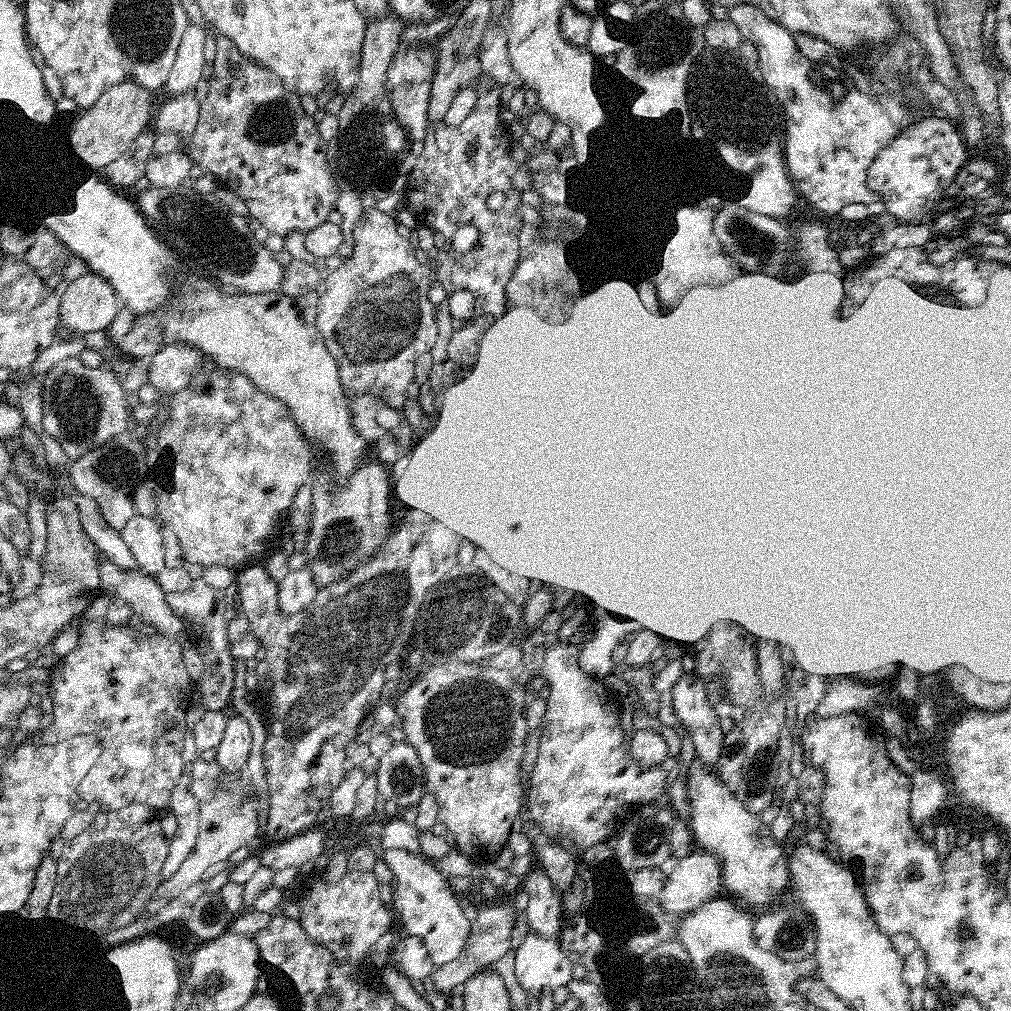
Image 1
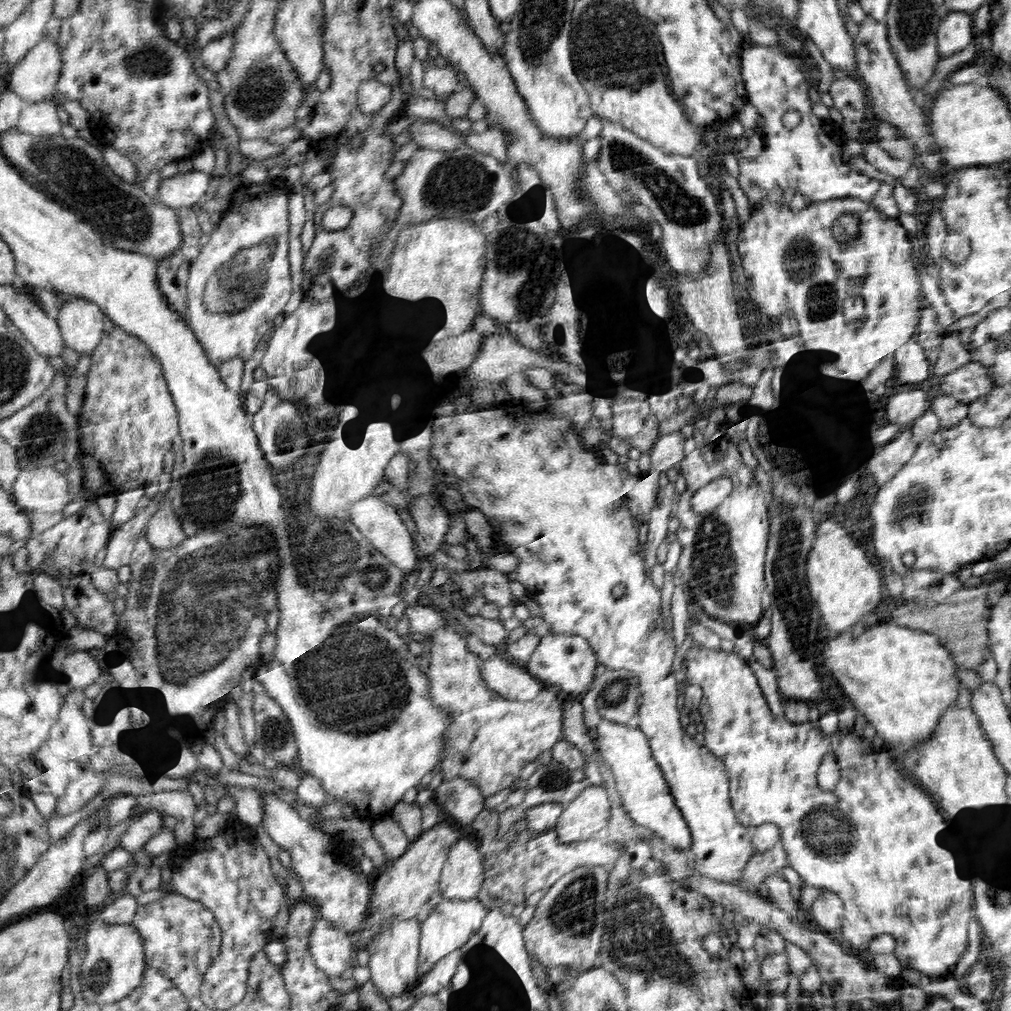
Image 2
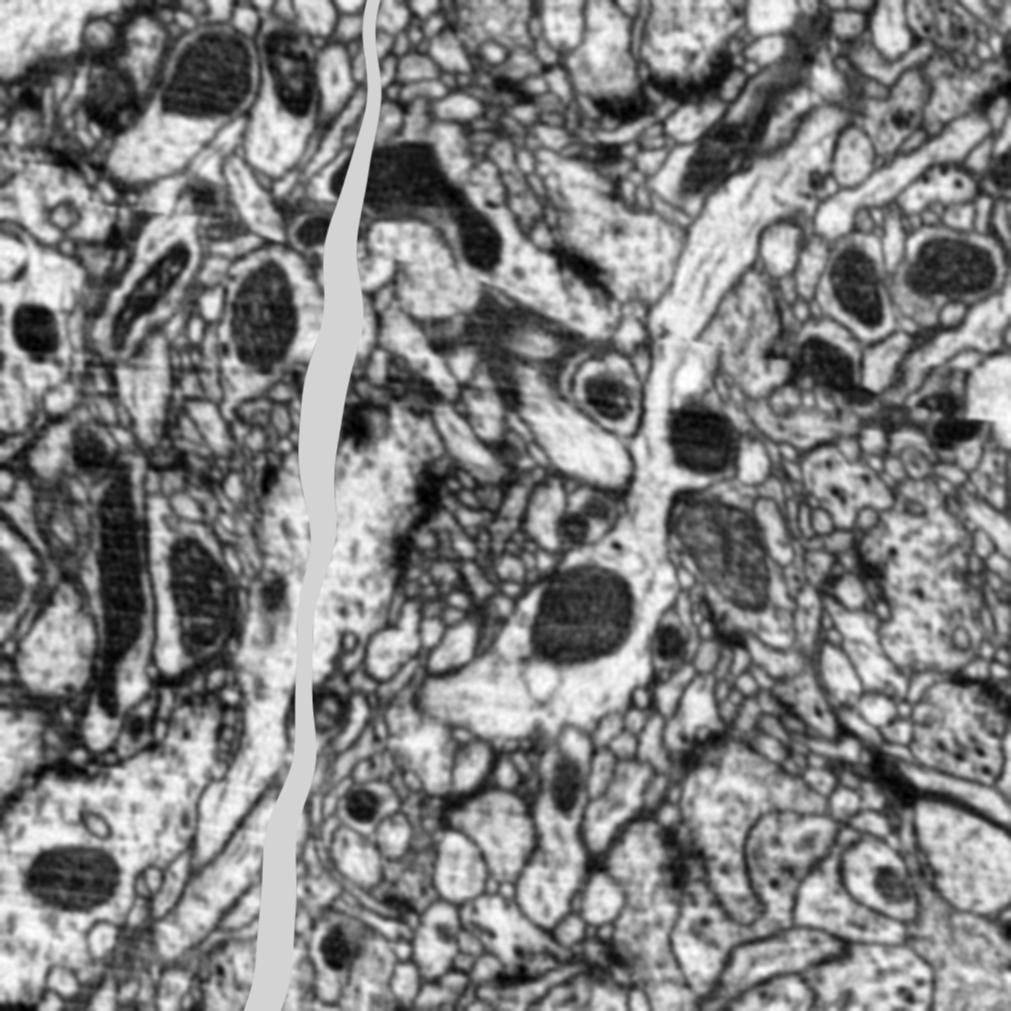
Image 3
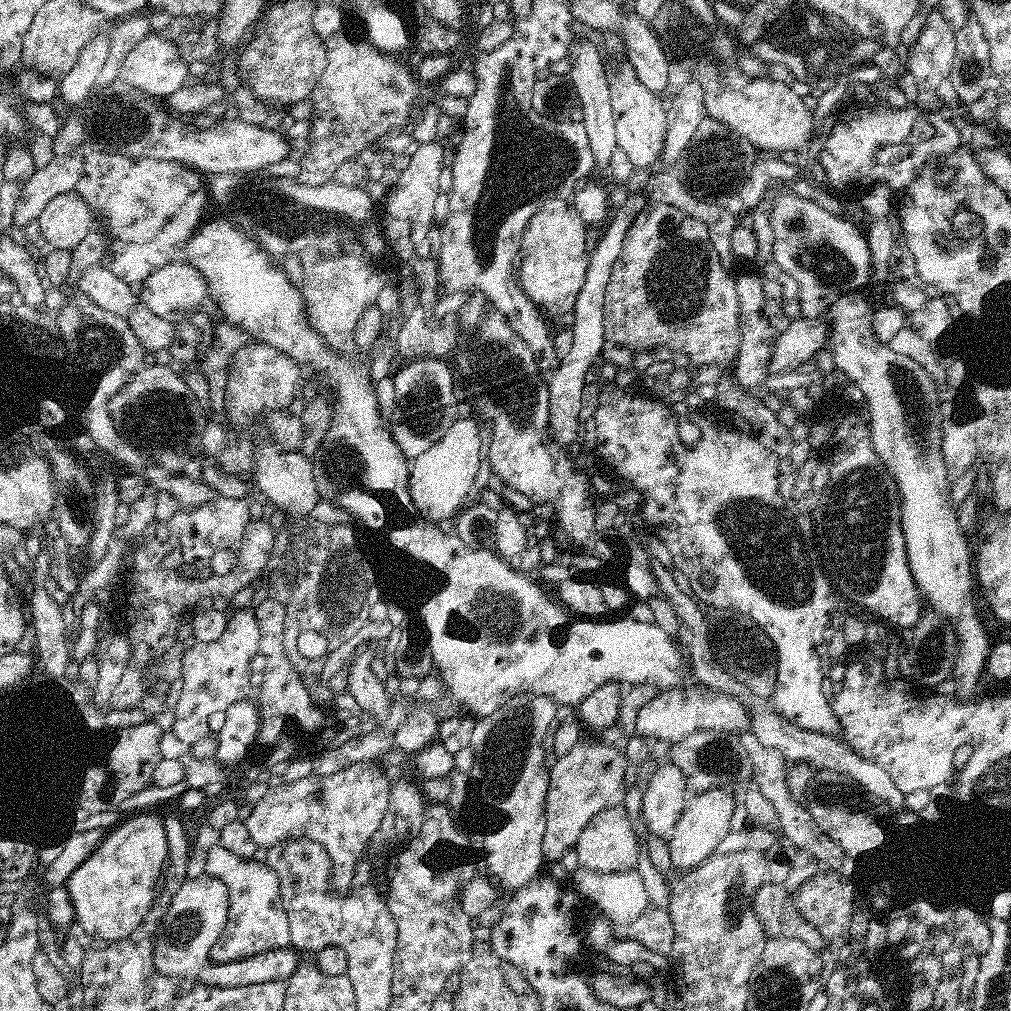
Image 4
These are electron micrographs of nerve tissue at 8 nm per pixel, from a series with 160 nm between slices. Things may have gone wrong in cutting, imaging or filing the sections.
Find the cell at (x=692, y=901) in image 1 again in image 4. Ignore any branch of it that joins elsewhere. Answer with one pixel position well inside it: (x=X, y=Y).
(x=702, y=826)

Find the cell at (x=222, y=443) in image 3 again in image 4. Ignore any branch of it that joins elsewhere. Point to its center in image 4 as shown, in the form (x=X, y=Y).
(x=794, y=346)

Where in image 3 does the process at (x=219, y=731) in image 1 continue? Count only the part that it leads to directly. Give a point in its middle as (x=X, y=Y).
(x=849, y=591)

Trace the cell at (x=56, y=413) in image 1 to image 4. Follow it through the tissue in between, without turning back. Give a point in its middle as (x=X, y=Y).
(x=100, y=350)

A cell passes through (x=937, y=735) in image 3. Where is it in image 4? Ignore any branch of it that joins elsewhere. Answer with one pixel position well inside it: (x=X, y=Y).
(x=119, y=761)

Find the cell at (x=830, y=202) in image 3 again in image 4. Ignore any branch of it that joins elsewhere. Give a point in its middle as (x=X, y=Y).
(x=108, y=293)

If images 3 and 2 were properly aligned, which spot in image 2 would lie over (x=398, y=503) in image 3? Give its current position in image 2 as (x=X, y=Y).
(x=550, y=523)

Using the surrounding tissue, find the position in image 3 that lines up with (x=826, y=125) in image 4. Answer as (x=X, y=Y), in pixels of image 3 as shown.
(x=85, y=176)

